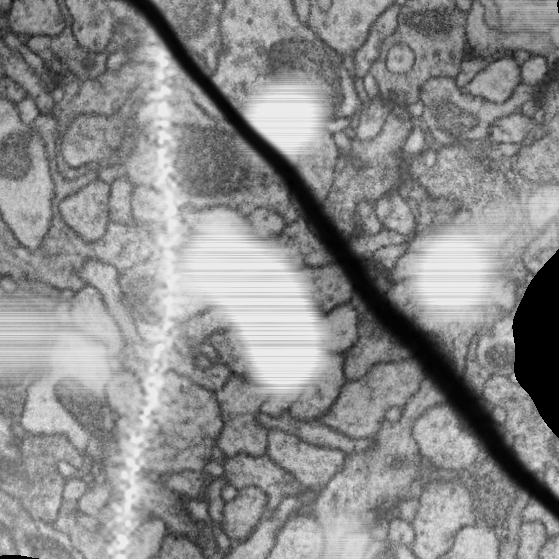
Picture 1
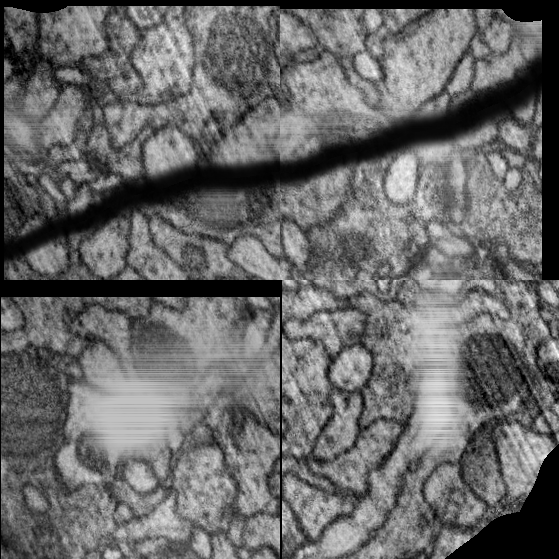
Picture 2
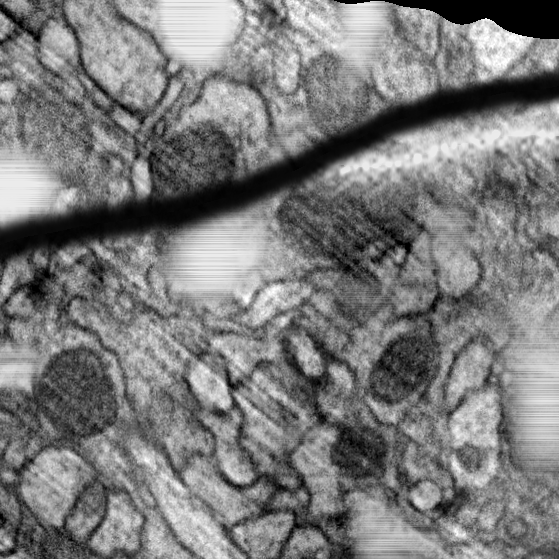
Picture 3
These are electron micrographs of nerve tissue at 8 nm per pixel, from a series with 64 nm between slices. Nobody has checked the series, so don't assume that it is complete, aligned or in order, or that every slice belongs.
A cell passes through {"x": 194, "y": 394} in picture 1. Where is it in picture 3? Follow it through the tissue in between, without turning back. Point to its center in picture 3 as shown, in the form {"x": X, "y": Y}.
{"x": 367, "y": 512}

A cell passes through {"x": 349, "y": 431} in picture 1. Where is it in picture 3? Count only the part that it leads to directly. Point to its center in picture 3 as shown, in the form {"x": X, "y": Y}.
{"x": 203, "y": 478}

